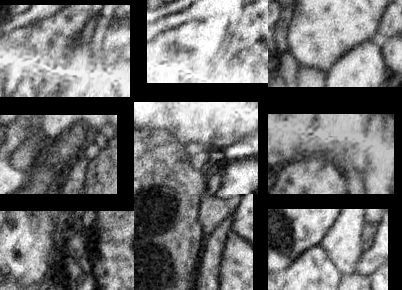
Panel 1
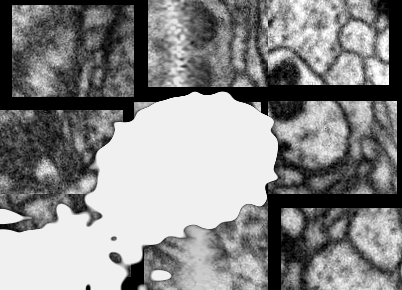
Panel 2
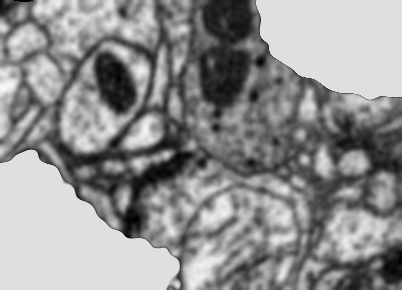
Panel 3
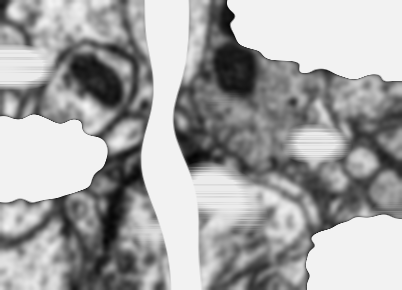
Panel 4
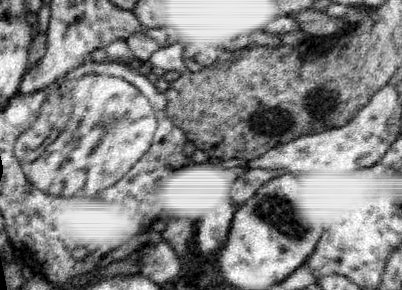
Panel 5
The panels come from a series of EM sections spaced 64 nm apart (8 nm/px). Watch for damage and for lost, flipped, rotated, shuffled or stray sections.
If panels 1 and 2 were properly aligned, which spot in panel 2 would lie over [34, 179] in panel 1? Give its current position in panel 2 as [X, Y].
[31, 118]

